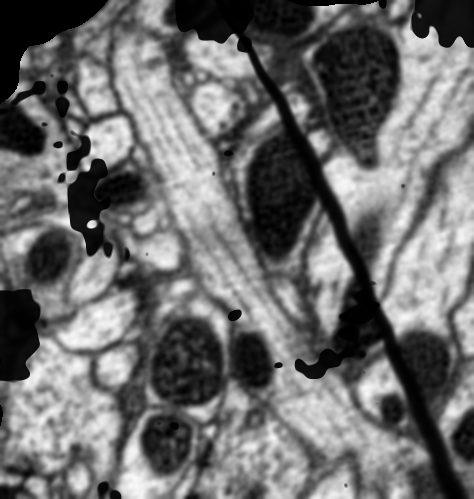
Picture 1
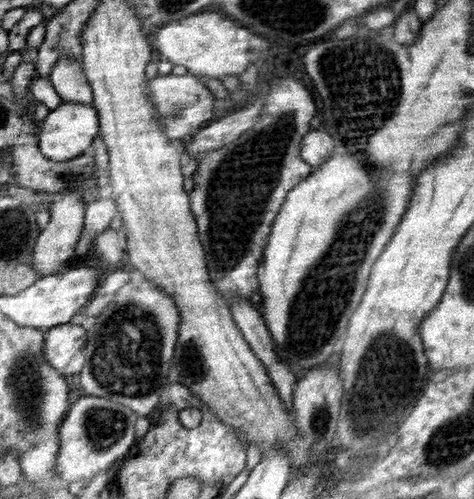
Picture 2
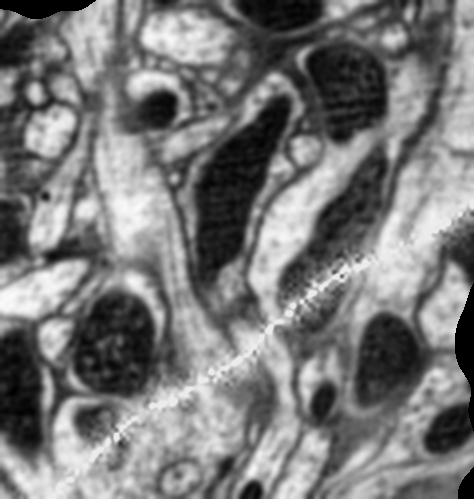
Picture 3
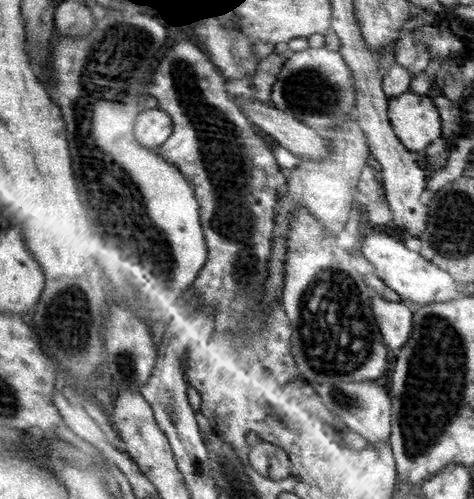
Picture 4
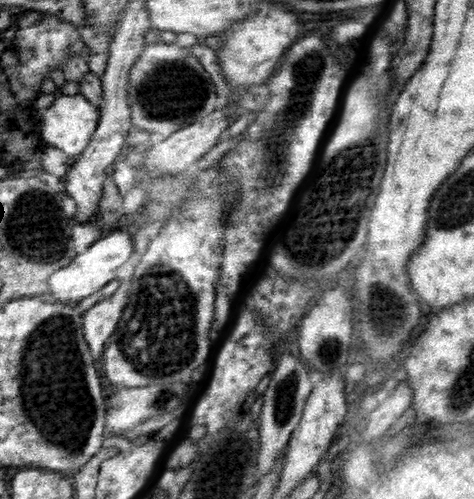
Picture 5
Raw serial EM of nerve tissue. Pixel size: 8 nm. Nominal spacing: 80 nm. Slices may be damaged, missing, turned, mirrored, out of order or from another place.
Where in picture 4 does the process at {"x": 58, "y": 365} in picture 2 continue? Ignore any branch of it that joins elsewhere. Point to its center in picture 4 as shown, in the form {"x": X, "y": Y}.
{"x": 393, "y": 318}

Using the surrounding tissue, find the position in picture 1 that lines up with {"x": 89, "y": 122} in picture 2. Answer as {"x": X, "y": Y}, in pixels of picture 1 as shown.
{"x": 122, "y": 134}

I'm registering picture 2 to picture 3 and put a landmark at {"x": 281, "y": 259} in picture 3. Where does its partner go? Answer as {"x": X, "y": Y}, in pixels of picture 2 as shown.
{"x": 295, "y": 261}

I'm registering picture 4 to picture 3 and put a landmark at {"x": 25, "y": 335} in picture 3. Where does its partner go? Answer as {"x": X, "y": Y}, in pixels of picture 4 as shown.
{"x": 426, "y": 323}

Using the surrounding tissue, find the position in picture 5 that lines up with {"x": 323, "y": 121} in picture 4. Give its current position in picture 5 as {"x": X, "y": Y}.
{"x": 166, "y": 123}

